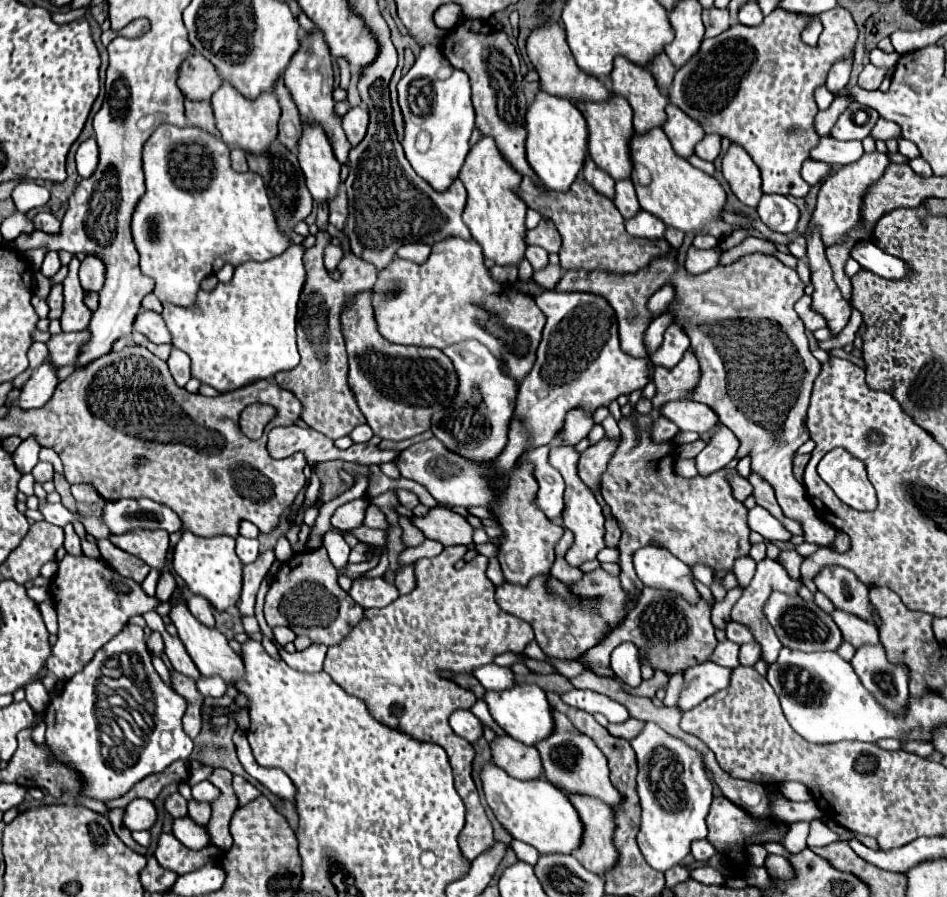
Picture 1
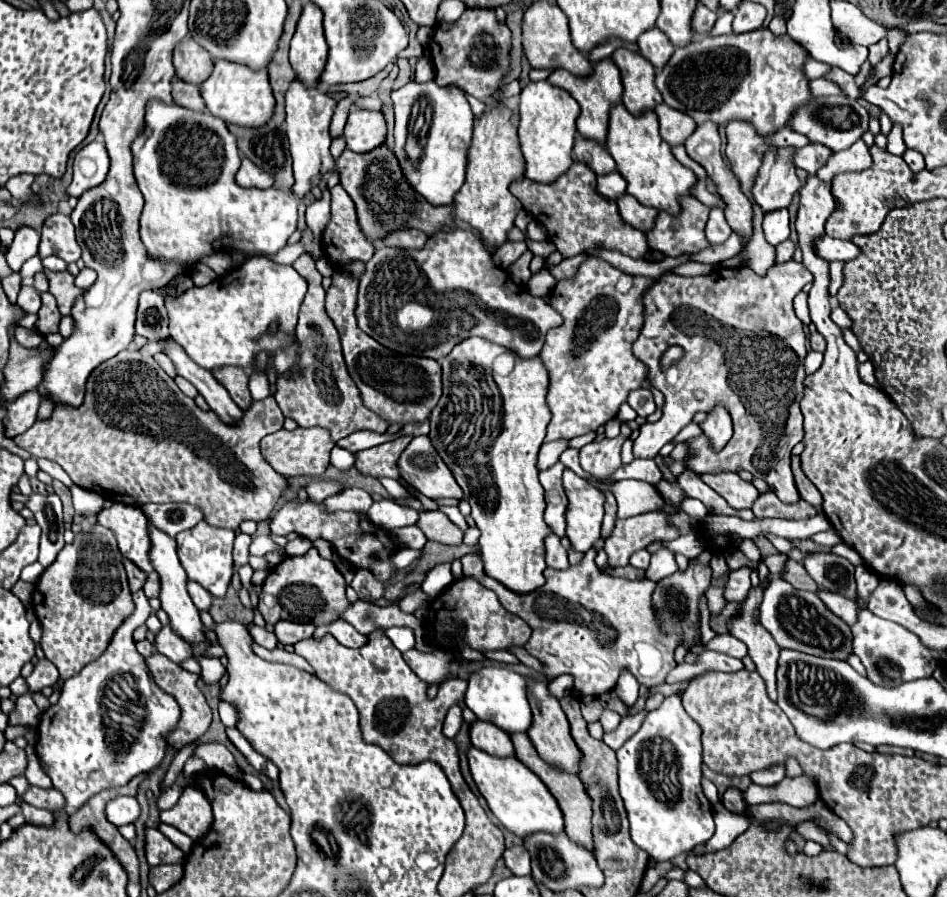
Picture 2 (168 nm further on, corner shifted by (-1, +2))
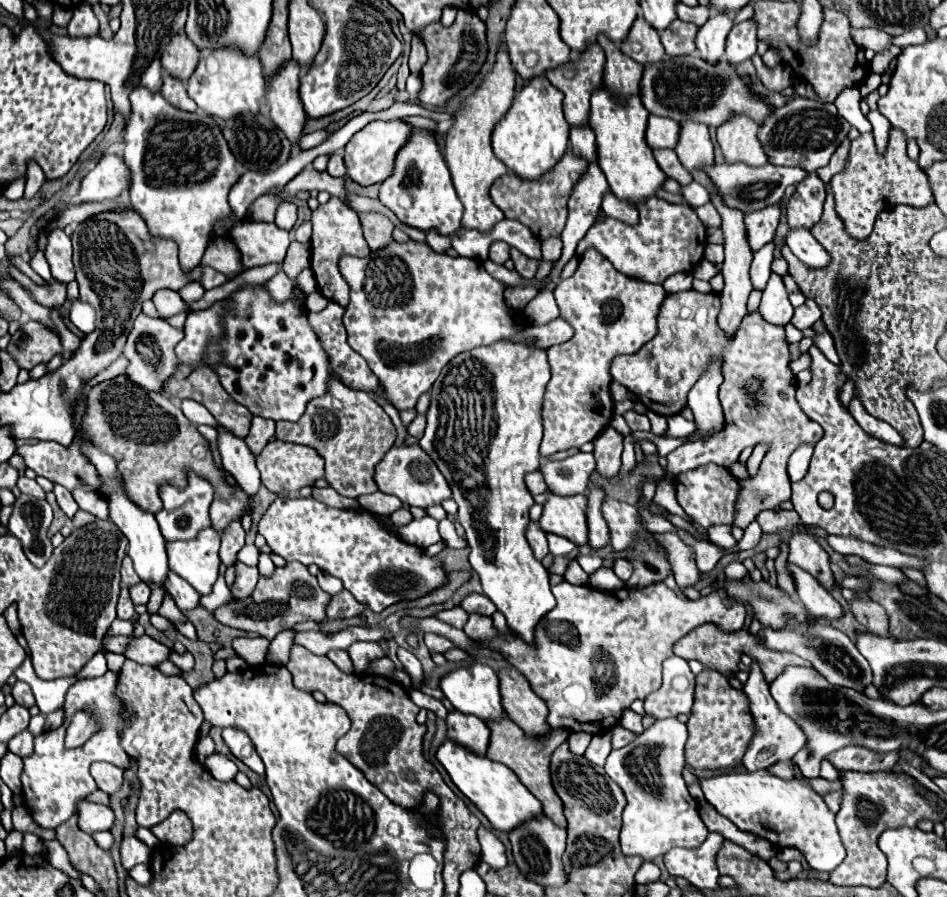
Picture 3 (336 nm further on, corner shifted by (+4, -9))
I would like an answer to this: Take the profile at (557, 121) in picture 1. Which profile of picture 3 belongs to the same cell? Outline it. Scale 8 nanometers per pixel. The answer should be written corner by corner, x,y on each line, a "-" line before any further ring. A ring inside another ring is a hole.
545,76
531,78
515,96
511,110
493,130
495,156
521,180
537,180
561,160
569,146
569,124
563,112
563,92
557,90

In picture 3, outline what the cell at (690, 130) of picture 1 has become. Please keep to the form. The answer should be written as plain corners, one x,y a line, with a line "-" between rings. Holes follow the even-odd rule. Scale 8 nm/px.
651,114
645,138
653,150
655,148
675,148
677,140
679,140
679,124
669,118

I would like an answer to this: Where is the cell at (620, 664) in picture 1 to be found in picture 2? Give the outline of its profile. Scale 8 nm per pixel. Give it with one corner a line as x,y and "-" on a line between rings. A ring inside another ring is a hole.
622,671
622,675
620,675
620,679
618,679
618,685
616,685
616,695
618,695
618,699
622,699
628,707
630,705
634,705
636,703
636,699
638,699
638,681
636,681
636,677
632,675
632,673
628,673
628,671

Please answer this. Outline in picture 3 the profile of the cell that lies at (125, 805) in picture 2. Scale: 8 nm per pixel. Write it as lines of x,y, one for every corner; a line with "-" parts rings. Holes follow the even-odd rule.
81,800
77,804
77,812
79,812
79,828
87,834
95,834
95,832
103,832
103,830
113,828
115,814
109,806
91,804
91,802

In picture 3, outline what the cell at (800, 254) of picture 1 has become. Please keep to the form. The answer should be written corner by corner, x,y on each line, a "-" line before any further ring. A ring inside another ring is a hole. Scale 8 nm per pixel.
771,272
769,284
763,290
763,298
759,304
759,312
761,316
771,322
771,324
787,324
793,316
793,306
787,298
785,286
783,286
783,278
775,272

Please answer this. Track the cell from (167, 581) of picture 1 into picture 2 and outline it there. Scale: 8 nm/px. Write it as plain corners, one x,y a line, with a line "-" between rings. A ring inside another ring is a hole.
150,573
146,577
146,583
144,583
144,593
146,597
156,597
158,595
158,589
160,589
160,581
158,581
158,575
156,573

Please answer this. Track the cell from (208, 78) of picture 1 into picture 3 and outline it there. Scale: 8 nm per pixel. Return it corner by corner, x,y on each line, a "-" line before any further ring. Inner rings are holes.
179,32
173,36
171,44
165,48
161,56
161,66
165,74
187,82
197,68
197,60
199,60
199,50
185,36
185,32

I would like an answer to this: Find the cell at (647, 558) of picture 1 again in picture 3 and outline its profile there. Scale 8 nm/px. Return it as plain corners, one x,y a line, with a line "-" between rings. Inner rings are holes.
619,558
619,560
613,562
613,572
625,582
625,580
629,580
629,576
633,574
633,568
629,568
629,562
627,562
627,560

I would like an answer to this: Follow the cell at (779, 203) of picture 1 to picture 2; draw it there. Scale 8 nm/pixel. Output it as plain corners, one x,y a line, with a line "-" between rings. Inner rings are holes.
778,209
778,213
768,213
764,217
762,223
764,229
764,237
766,241
776,247
778,243
786,241
790,235
790,227
788,227
788,209

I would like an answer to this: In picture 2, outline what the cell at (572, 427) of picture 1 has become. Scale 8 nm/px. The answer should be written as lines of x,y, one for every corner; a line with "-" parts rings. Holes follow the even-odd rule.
552,441
552,443
544,443
540,447
540,453
538,453
538,469
544,471
544,469
550,469
562,455
562,451
568,447
568,441

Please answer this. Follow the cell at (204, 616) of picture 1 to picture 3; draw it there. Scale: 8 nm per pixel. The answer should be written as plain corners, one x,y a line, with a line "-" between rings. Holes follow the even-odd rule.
169,572
169,578
165,584
179,610
191,610
191,608
199,606
199,598
201,598
199,592
193,586
189,586
185,580
181,580
177,574

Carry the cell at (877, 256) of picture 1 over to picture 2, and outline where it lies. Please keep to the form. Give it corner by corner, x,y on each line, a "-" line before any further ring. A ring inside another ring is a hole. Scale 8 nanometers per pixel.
822,235
814,241
814,253
824,261
850,261
858,257
860,249
852,245
852,241
832,239
828,235

